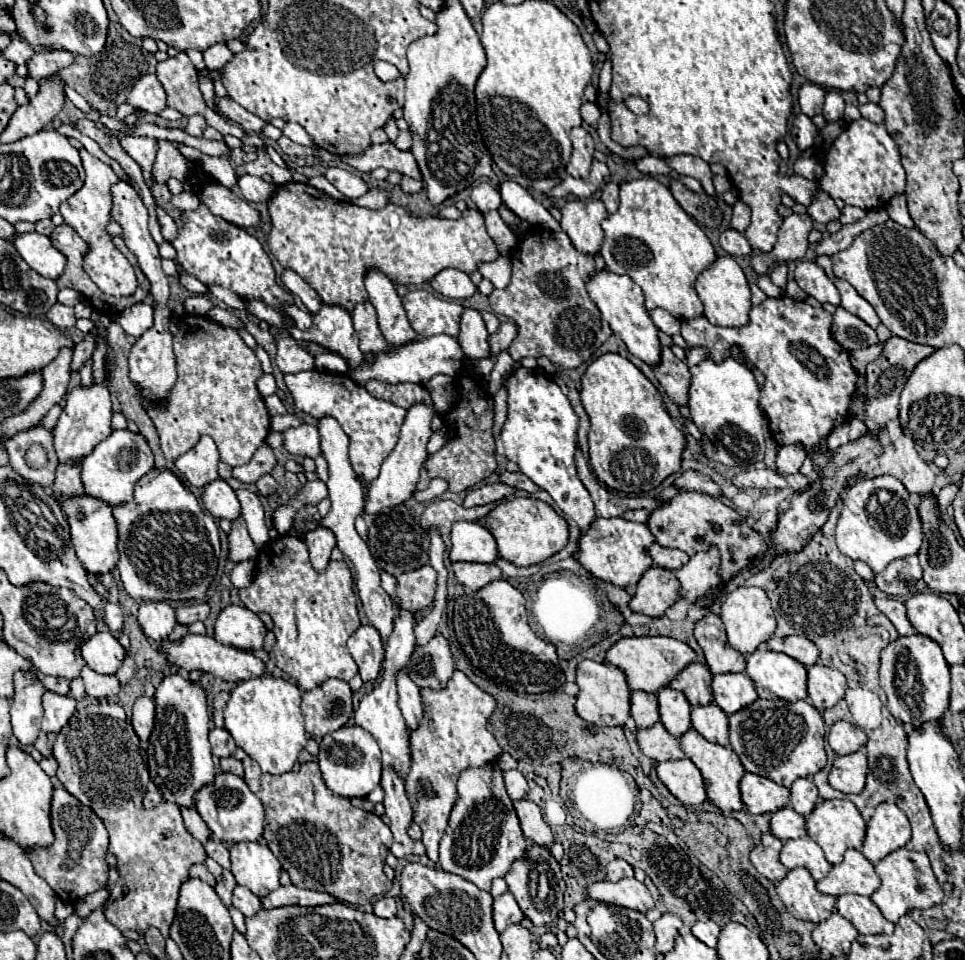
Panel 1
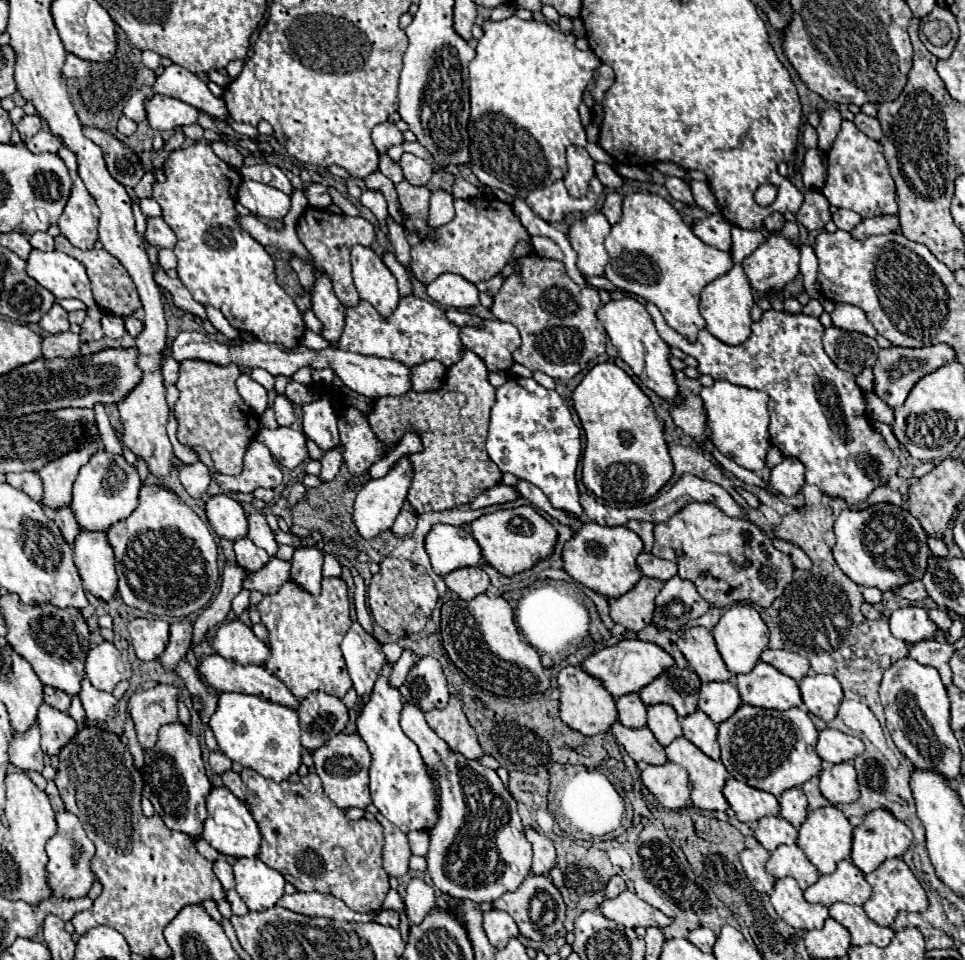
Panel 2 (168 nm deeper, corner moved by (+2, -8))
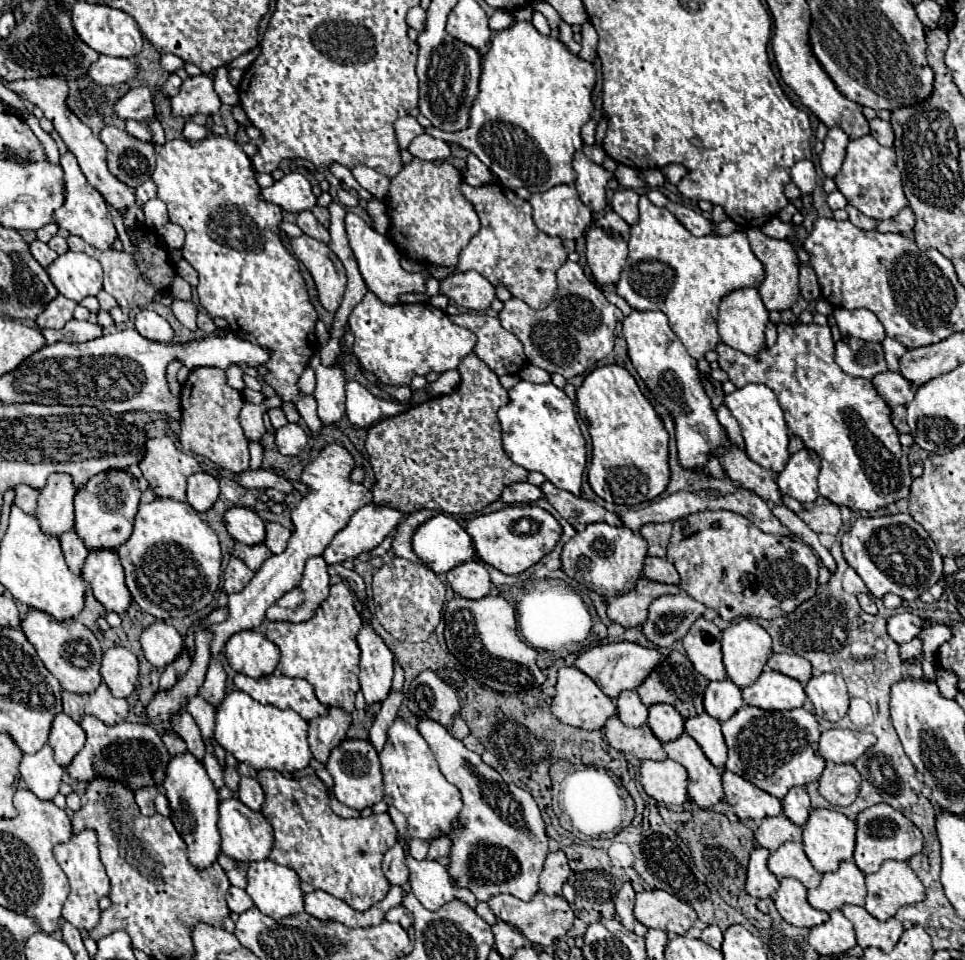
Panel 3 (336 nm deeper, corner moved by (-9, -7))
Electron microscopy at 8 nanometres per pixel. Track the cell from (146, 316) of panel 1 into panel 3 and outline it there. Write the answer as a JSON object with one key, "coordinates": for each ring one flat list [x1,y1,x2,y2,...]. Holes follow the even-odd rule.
{"coordinates":[[141,309,135,315,135,329,139,335,143,335,149,341,159,341,159,343,169,343,173,339,173,327,155,311]]}

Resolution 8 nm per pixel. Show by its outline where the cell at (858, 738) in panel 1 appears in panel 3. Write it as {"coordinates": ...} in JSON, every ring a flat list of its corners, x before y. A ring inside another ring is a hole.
{"coordinates":[[829,729,821,733,819,753,825,761,853,763,873,743,875,743,875,737,871,733,849,731,849,729]]}

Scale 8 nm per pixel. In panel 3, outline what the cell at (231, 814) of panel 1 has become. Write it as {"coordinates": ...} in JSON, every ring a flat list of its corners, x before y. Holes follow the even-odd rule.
{"coordinates":[[235,797,219,805,219,833,221,833,221,851,233,861,241,861,241,863,263,861,269,857,273,847,273,829,269,821,261,813,245,807]]}

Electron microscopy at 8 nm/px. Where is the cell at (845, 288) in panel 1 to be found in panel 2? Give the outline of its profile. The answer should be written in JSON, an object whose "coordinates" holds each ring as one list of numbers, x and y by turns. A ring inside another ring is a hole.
{"coordinates":[[838,302,834,312,832,312,832,324,844,330,854,330,854,332,862,332,866,336,876,336,876,328,872,326,872,322,868,320,866,312,860,310,854,304,844,304]]}

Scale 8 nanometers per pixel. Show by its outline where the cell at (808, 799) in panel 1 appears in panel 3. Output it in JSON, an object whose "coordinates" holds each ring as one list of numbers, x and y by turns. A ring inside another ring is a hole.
{"coordinates":[[791,787,789,793,783,797,783,813,795,825,803,825,809,817,809,811,811,811,811,803,807,791,803,787]]}

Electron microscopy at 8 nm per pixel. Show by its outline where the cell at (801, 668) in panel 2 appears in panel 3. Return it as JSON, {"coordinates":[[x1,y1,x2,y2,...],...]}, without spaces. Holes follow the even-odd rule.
{"coordinates":[[773,653,771,659,767,661,767,667,771,671,797,679,801,685,805,685,811,679,811,663,793,653]]}

